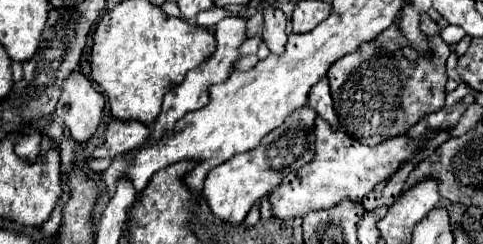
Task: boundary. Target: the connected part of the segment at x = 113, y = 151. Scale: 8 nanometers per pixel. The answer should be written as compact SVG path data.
M111 121L105 131L105 139L99 147L95 147L93 157L115 157L129 149L143 145L151 135L151 129L143 123L121 123Z

